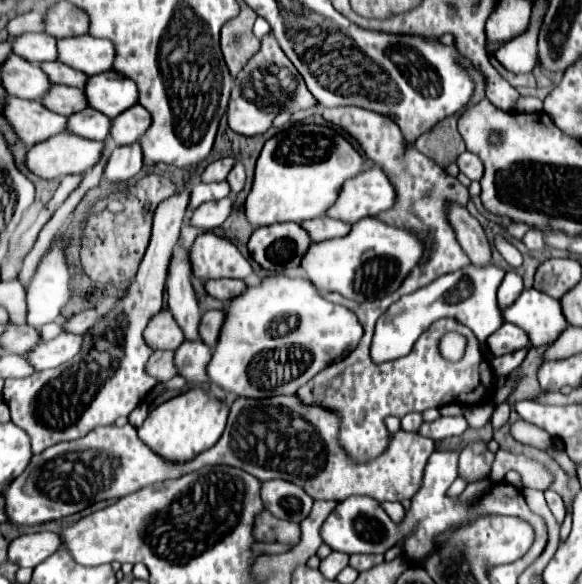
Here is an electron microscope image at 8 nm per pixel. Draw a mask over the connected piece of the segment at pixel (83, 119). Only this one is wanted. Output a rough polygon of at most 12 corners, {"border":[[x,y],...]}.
{"border":[[93,108],[69,116],[67,132],[103,142],[111,120]]}

